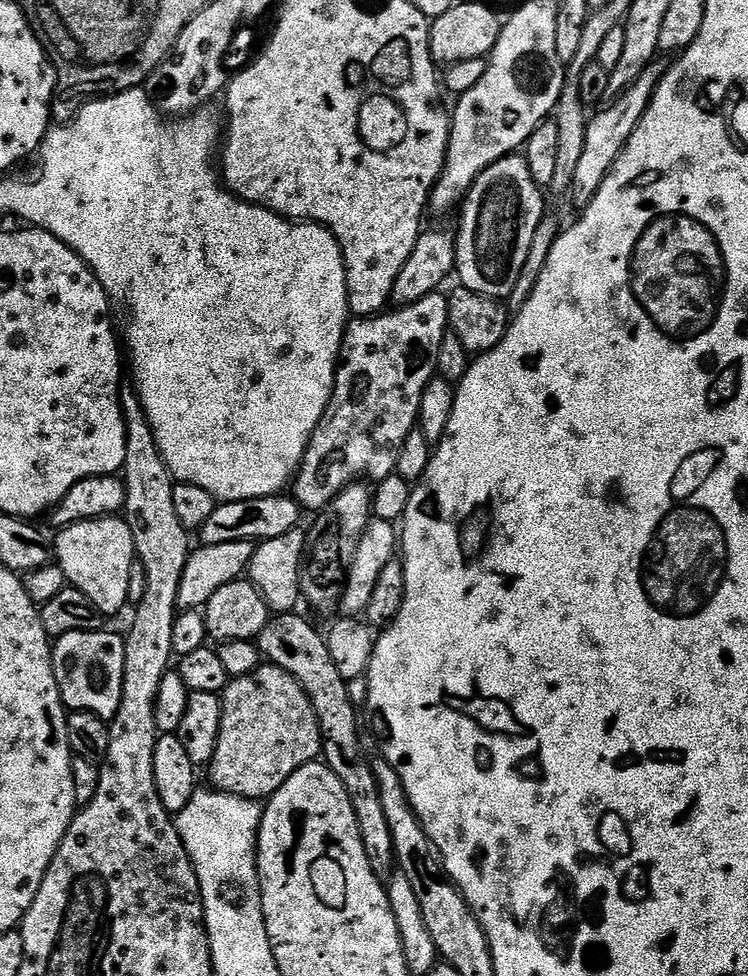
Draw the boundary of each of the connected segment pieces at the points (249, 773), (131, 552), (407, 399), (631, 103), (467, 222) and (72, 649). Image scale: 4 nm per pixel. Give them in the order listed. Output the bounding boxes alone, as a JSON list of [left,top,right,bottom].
[[206,662,321,801],[54,515,137,618],[290,291,449,514],[570,62,665,209],[455,155,545,298],[52,631,126,722]]

